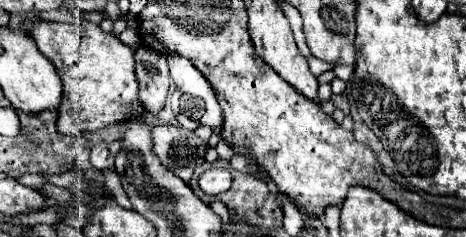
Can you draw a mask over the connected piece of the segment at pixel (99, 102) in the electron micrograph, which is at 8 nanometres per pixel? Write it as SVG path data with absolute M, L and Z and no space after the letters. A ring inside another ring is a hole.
M26 20L26 28L30 30L38 50L54 64L62 80L64 94L58 114L58 128L62 134L80 136L82 132L122 124L144 114L144 106L138 100L134 52L114 34L102 32L102 28L92 22L76 26Z

